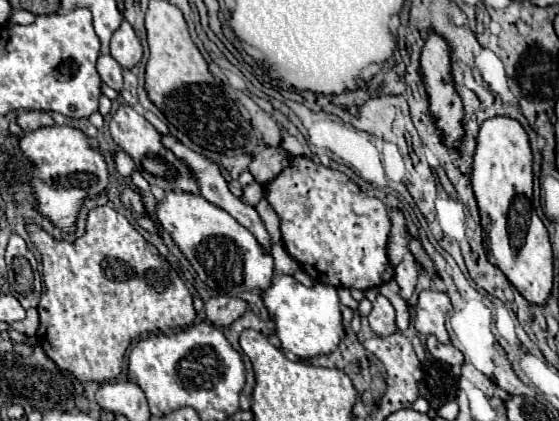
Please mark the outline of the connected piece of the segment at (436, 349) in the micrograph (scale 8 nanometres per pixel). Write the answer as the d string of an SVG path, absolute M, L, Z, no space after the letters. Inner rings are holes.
M427 337L427 351L439 359L439 361L445 361L449 365L461 365L463 363L463 355L461 351L457 351L451 343L443 345L443 343L437 343L435 337Z

